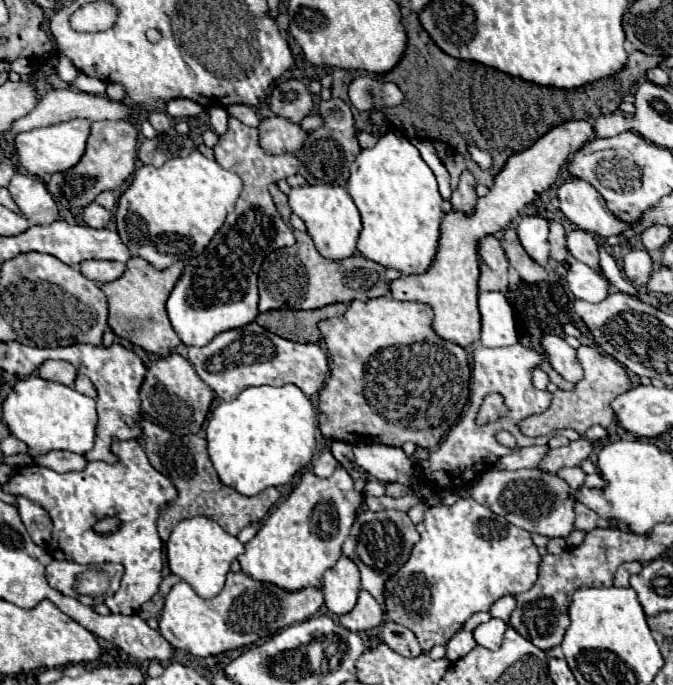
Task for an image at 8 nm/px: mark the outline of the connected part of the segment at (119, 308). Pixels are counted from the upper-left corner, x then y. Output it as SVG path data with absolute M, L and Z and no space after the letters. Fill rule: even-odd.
M132 257L126 263L126 271L120 279L104 283L102 291L108 299L108 327L112 329L114 335L120 339L130 341L136 347L142 347L146 353L154 355L164 355L168 351L174 351L180 345L178 335L174 333L170 319L166 315L166 299L176 285L176 281L182 275L184 265L176 261L172 267L164 271L156 271L150 263L146 263L140 257Z

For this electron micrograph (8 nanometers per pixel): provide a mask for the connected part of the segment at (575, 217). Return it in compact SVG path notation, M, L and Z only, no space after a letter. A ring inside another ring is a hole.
M566 179L562 187L558 187L558 199L560 199L560 209L562 213L582 231L588 231L596 237L612 237L612 235L620 235L622 231L626 231L630 225L616 219L612 215L612 211L608 211L604 199L600 193L596 193L596 189L592 185L588 185L586 181L580 179Z

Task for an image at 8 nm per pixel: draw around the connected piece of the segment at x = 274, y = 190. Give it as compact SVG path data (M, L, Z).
M272 185L272 187L268 187L270 189L270 195L272 195L272 199L274 199L274 203L276 203L276 209L280 211L280 215L288 221L288 217L290 217L290 207L288 207L288 197L276 187L276 185Z

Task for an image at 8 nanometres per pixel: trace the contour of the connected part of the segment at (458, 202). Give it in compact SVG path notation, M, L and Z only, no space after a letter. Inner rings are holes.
M462 171L460 173L460 185L458 189L452 193L452 209L454 211L460 211L460 213L466 213L466 215L472 215L474 207L476 207L476 191L474 191L476 183L474 183L474 177L470 171Z

